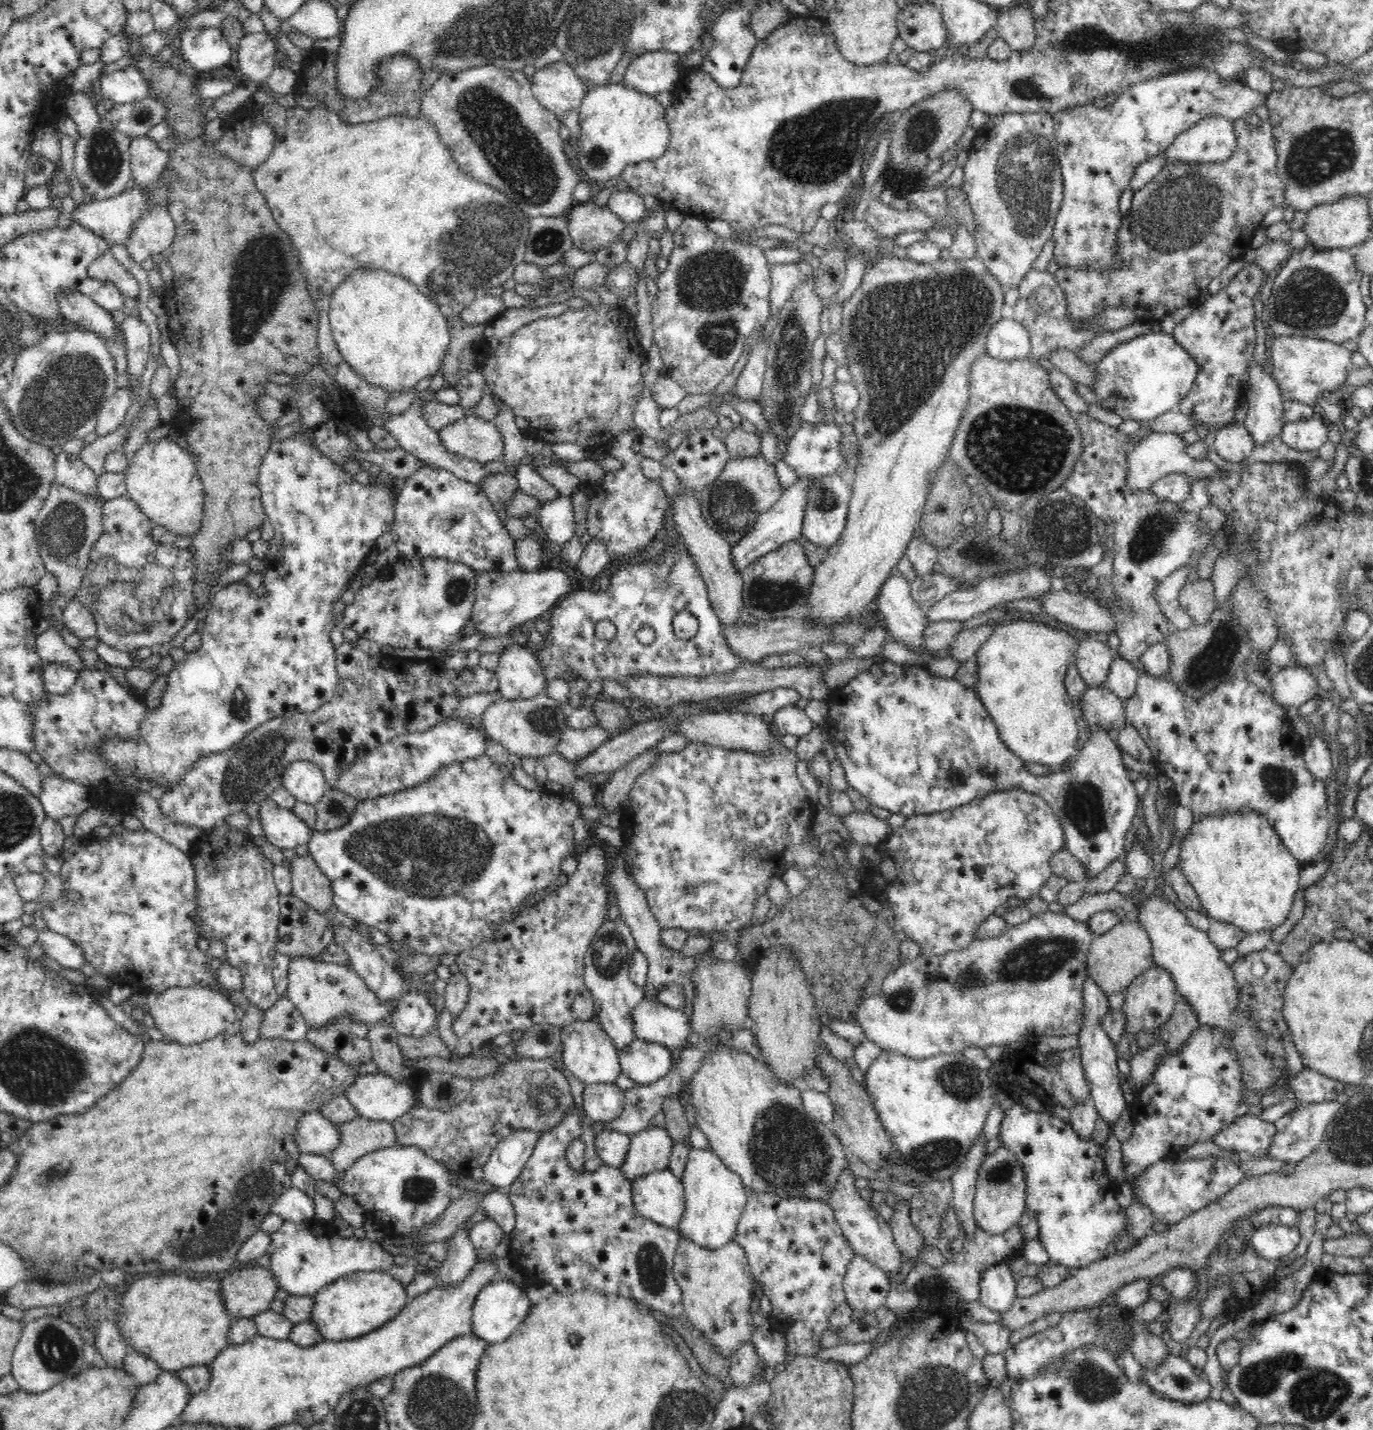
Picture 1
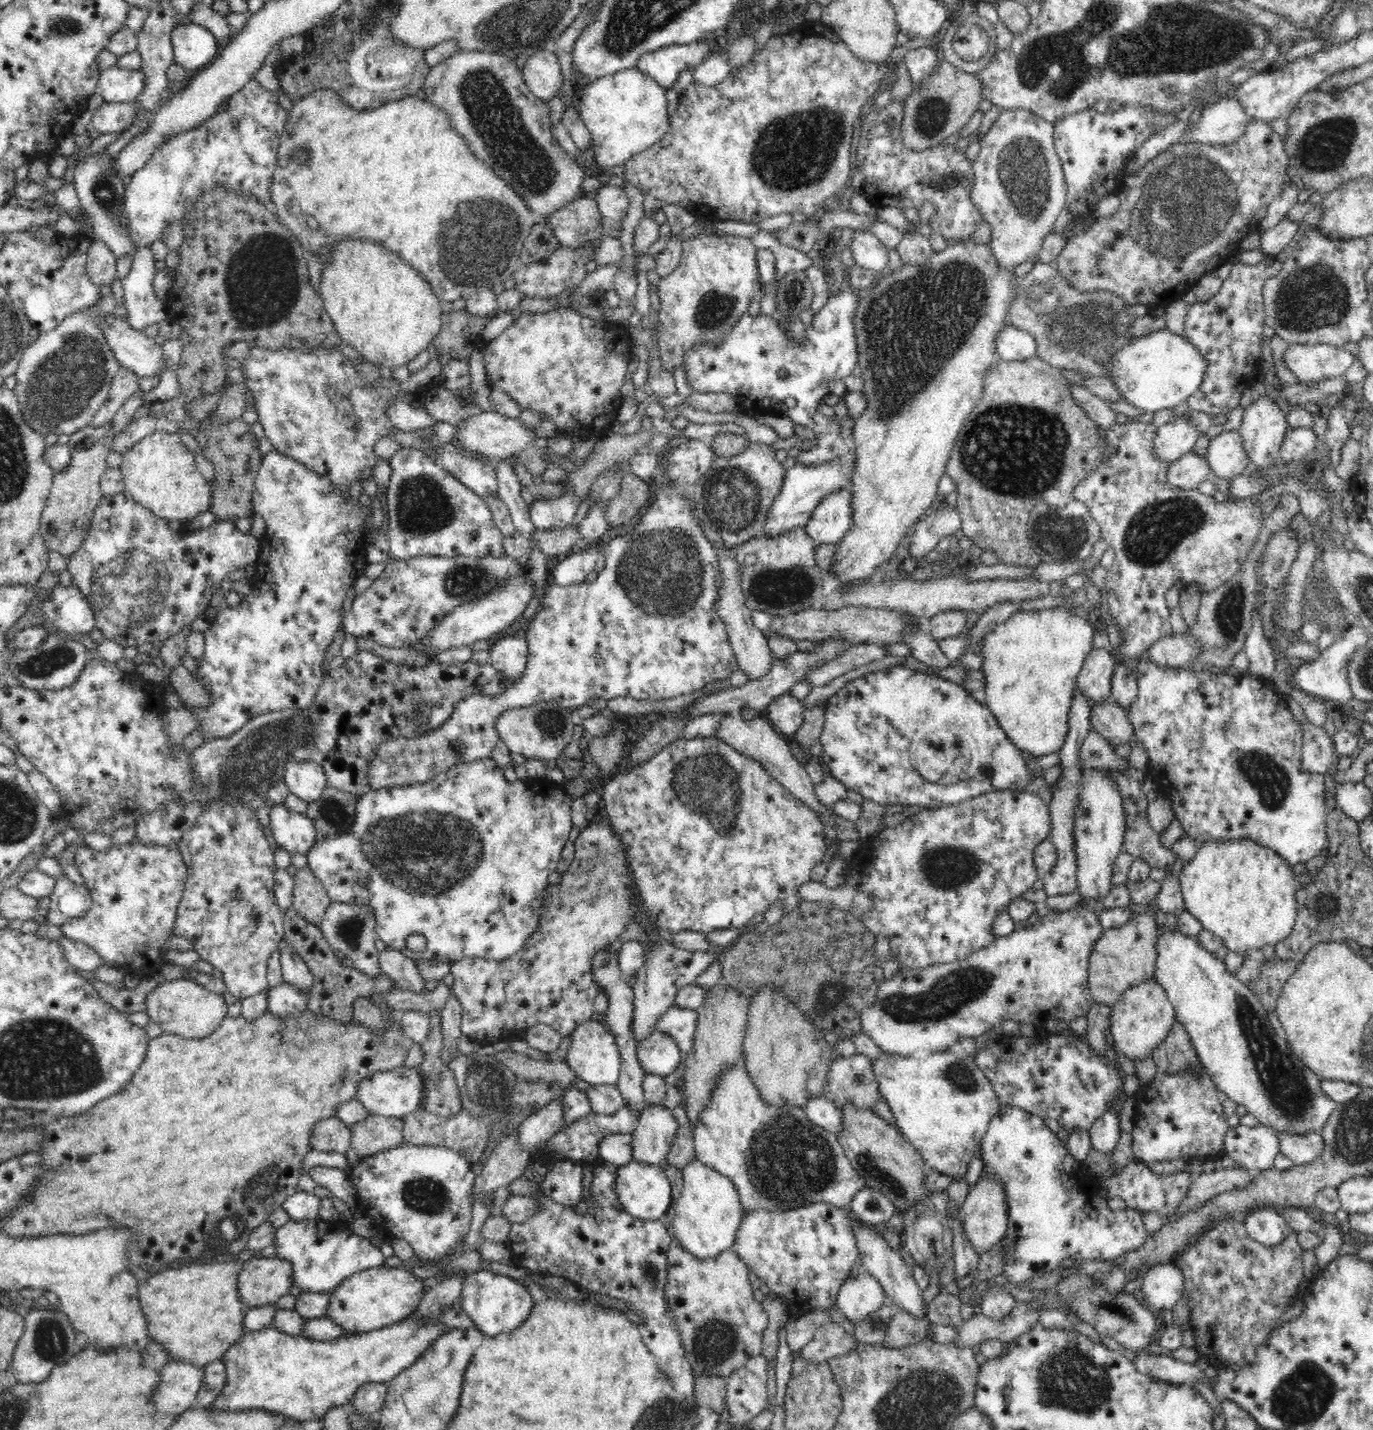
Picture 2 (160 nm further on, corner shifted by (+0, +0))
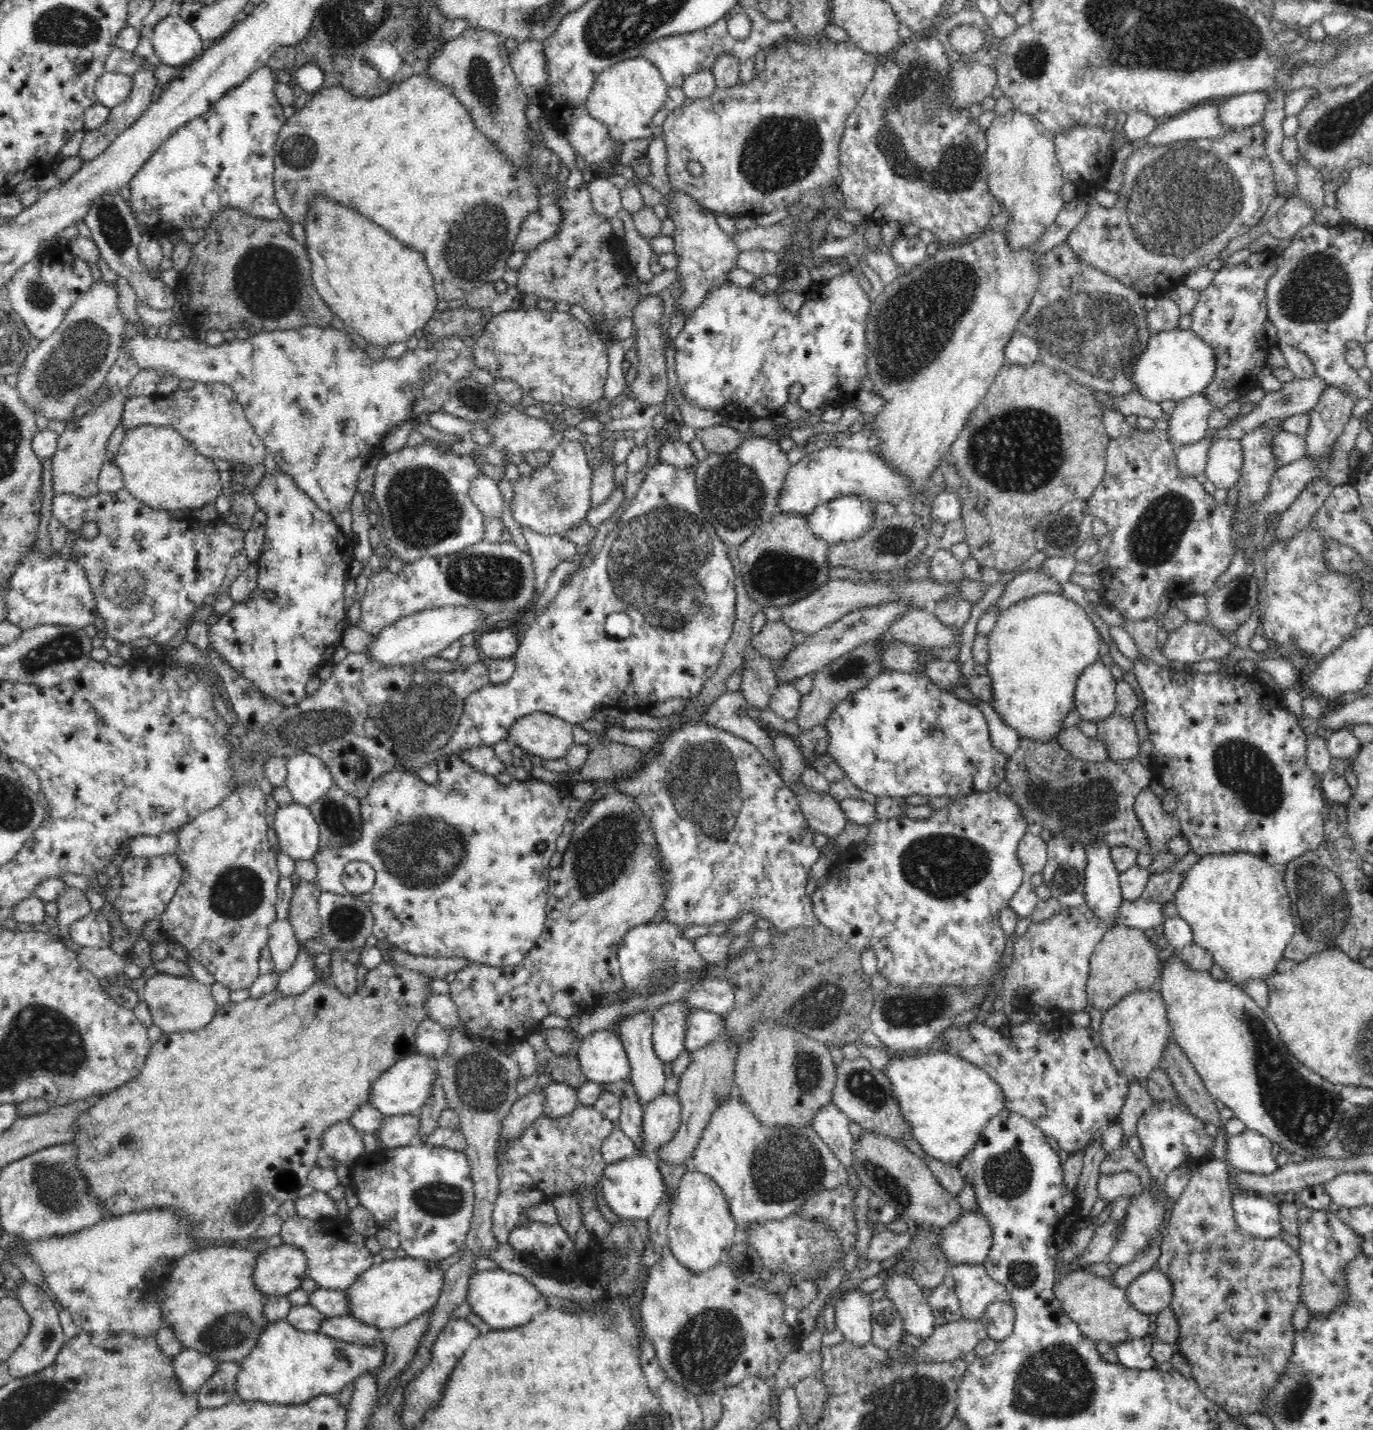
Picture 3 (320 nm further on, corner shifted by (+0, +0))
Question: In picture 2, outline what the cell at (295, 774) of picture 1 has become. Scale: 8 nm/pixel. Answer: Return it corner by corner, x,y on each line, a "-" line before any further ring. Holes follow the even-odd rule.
290,761
282,778
289,792
306,803
315,802
327,787
324,767
314,761

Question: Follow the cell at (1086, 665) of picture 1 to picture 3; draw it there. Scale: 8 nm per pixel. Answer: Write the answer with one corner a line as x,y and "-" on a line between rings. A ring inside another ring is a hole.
1100,661
1094,662
1082,672
1075,689
1075,707
1083,720
1100,722
1117,714
1117,681
1111,668

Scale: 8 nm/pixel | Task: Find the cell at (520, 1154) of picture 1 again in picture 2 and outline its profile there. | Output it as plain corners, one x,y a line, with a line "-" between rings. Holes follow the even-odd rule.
552,1099
547,1105
541,1106
526,1120
518,1125
518,1139
523,1150
530,1154
537,1152
546,1139
552,1138
562,1127
564,1109
560,1099

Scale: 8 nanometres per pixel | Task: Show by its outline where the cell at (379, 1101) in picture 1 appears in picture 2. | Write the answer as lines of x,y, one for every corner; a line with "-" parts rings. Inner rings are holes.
399,1066
392,1070
378,1072
368,1076
360,1083
356,1099
366,1107
371,1115
392,1116
403,1119
411,1112
422,1108
425,1078
418,1067

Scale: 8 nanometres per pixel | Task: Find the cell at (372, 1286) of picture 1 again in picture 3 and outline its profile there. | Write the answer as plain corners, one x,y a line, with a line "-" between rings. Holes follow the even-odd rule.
399,1254
395,1259
373,1264
345,1291
348,1314
380,1330
394,1329
420,1318
435,1307
444,1287
445,1265

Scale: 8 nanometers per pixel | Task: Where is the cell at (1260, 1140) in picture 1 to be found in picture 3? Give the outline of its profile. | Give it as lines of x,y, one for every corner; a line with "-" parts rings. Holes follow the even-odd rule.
1245,1129
1227,1139
1226,1162
1236,1171
1273,1174
1279,1166
1272,1153
1272,1143
1267,1136

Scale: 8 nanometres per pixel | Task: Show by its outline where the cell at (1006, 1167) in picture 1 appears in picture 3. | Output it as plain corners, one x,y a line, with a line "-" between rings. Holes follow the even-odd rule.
980,1208
974,1213
964,1211
959,1222
950,1224
939,1234
940,1246
946,1260
952,1264
985,1264
993,1245
993,1232
988,1219
980,1213

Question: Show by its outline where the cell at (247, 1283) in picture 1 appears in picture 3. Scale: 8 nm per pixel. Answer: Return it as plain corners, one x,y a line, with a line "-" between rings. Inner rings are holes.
290,1244
268,1247
254,1266
256,1287
265,1298
286,1296
298,1289
308,1274
308,1257
304,1249

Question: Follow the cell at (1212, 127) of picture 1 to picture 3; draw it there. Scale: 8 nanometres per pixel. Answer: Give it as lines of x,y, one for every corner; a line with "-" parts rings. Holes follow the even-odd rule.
1255,91
1234,95
1222,100
1220,119
1226,127
1241,131
1264,120
1264,109
1268,102
1268,92

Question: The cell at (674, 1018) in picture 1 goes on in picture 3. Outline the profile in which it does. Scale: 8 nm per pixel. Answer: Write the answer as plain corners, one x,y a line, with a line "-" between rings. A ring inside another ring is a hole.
691,1009
686,1022
685,1048
694,1052
714,1042
725,1028
724,1017
704,1009

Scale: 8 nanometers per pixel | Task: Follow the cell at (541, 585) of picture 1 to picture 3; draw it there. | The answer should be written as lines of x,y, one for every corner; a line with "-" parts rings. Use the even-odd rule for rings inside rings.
449,606
449,607
442,607
442,608
433,608
433,609
426,609
420,612
415,612
412,613
411,615
408,616
403,616
400,617
398,620
396,620
395,623
389,624
388,626
385,626
379,633
376,633
375,635
373,635
372,640
370,641
370,644
367,646
367,652
362,652
362,653
367,653
367,655
374,661
374,662
379,662
380,664
383,664
384,667
396,667
396,664
416,664
416,663
422,663
424,660
427,660
430,657
433,656
438,656
439,652
441,650
444,650
446,647
450,646
452,644
452,642
454,642
455,640
458,640
460,638
462,638
462,636
464,636
464,634
468,634
469,632
474,632
476,630
480,630
480,626
481,626
481,622
482,620
484,620
484,618
486,618
485,612
482,612
481,610
478,610
477,608
474,608
473,606

